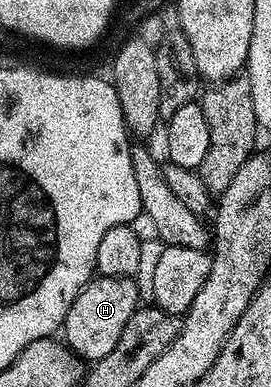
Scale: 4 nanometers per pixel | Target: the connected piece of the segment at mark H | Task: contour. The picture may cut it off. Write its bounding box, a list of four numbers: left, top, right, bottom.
[61,275,141,362]

